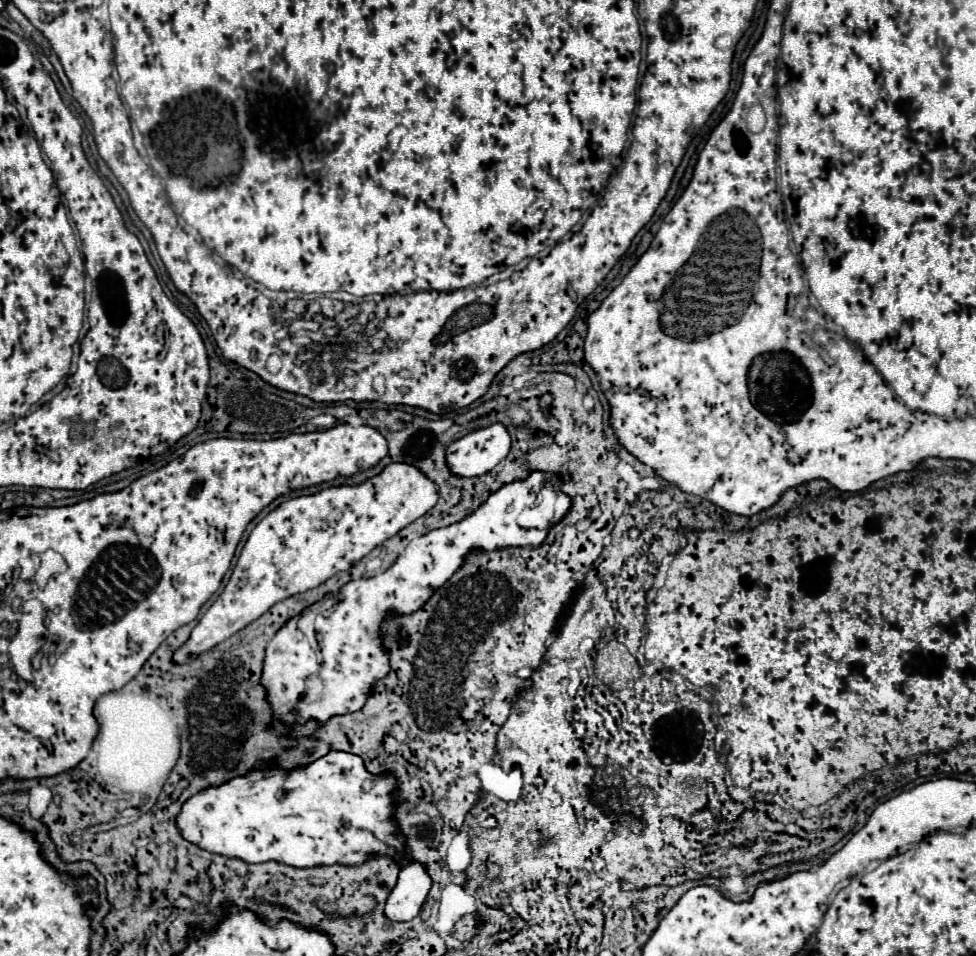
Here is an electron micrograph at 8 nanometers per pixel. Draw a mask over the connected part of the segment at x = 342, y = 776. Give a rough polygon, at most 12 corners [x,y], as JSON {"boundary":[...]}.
{"boundary":[[350,752],[274,760],[190,796],[206,852],[294,868],[400,864],[386,916],[432,878],[404,854],[396,784]]}

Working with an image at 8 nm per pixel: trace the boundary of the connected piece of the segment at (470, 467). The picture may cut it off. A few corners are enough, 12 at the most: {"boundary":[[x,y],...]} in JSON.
{"boundary":[[502,424],[446,448],[454,474],[486,474],[508,456]]}

